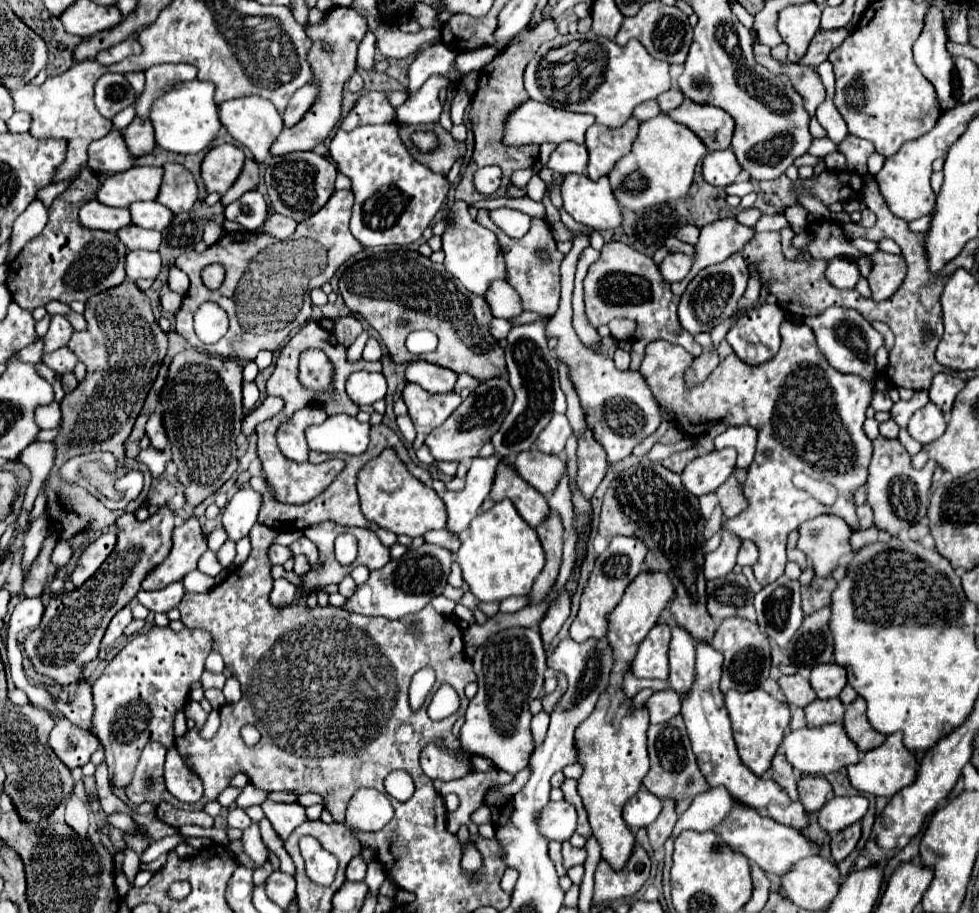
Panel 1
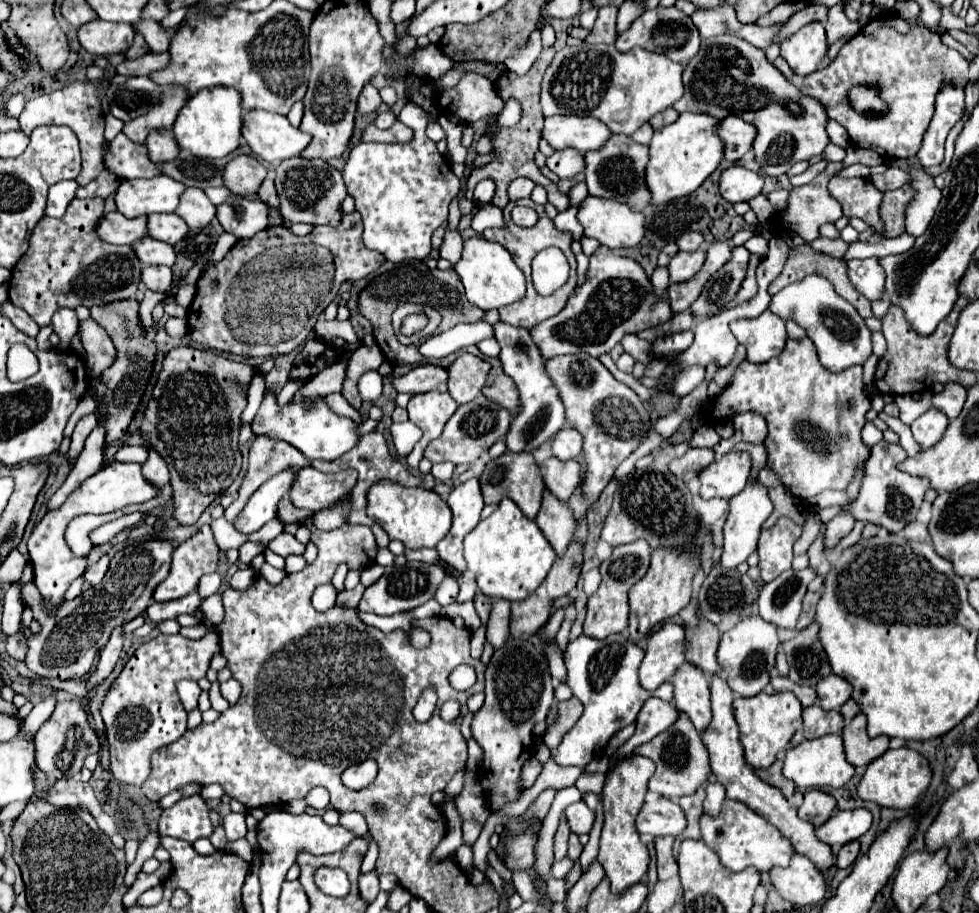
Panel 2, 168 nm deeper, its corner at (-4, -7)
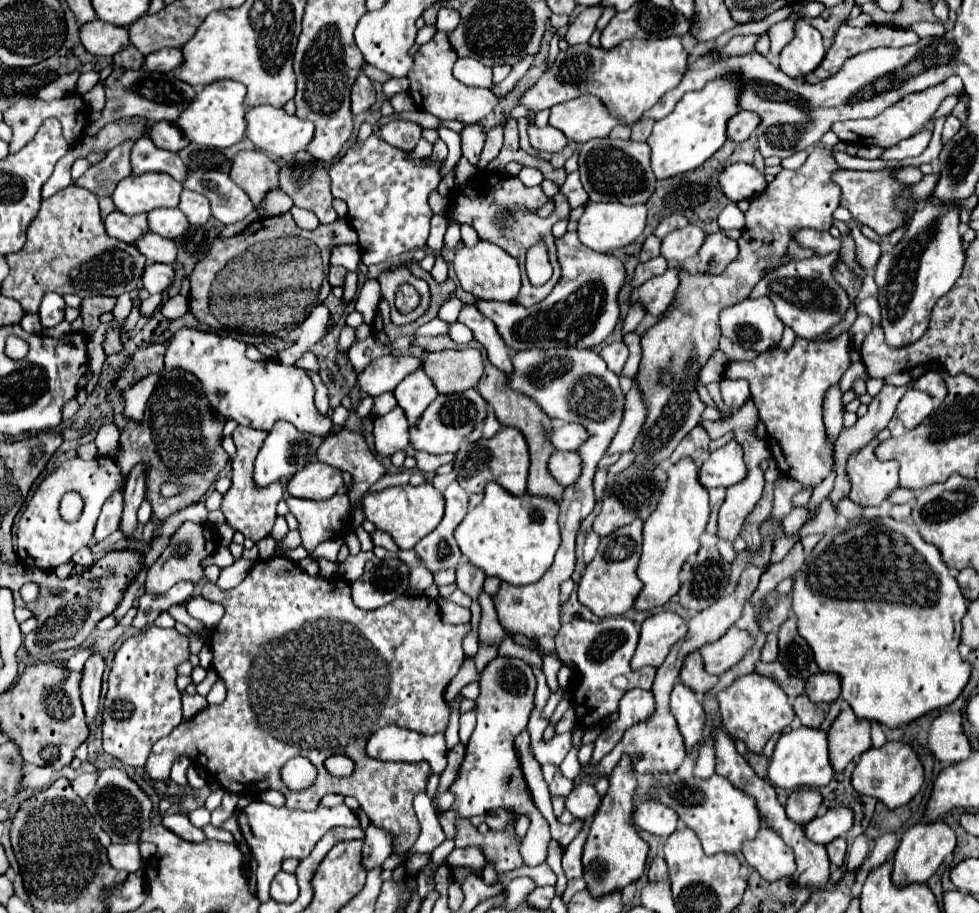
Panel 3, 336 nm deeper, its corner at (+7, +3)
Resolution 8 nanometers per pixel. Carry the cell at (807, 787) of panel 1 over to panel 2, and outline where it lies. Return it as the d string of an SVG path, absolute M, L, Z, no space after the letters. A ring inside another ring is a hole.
M814 789L804 793L804 803L798 807L798 817L818 827L832 817L834 809L836 809L836 799L824 791Z

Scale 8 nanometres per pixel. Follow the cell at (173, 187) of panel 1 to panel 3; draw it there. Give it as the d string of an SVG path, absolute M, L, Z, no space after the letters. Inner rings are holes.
M183 189L181 201L179 201L179 209L189 219L191 225L203 225L211 217L209 201L203 195L199 195L195 191L189 191L189 189Z

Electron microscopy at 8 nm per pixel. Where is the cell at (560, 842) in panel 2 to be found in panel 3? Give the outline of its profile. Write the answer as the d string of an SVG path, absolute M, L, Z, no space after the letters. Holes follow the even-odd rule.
M557 773L553 783L549 785L549 791L551 791L551 797L567 797L573 791L573 783L565 779L561 773Z

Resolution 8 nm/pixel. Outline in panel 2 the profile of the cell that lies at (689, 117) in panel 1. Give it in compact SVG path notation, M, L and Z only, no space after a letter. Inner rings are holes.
M732 115L722 119L720 127L718 127L718 135L724 139L726 159L732 159L732 161L742 159L750 151L756 133L758 131L756 131L756 127L752 127L752 123L746 123Z

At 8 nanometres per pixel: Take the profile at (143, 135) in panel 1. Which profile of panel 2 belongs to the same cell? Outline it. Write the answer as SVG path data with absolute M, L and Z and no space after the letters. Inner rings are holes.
M170 129L164 131L152 131L152 135L148 135L148 153L150 159L154 163L166 163L166 161L174 161L180 153L180 147L174 139L174 133Z

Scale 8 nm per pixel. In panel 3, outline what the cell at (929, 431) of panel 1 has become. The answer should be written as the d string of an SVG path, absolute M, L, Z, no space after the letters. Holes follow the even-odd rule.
M909 389L901 403L897 405L895 415L903 421L905 429L915 429L929 413L933 413L933 399L927 393L921 393L917 389Z

